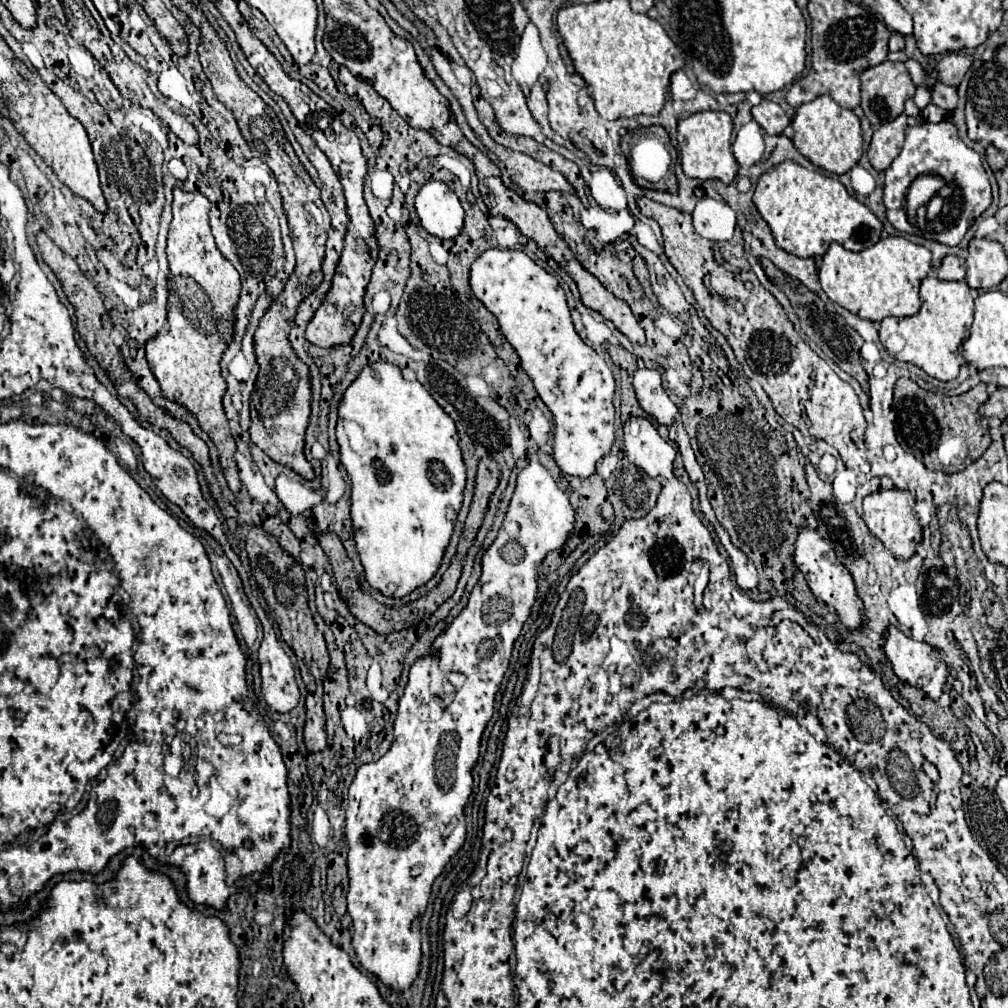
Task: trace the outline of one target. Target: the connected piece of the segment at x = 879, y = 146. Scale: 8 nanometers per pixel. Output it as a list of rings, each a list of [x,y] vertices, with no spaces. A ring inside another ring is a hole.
[[[900,114],[896,120],[890,120],[888,124],[882,124],[874,130],[866,154],[876,170],[886,170],[892,164],[892,160],[900,154],[900,148],[904,144],[904,130],[906,130],[906,114]]]

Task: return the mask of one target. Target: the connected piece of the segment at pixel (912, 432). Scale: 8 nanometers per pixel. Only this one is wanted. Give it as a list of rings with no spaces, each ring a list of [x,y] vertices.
[[[900,378],[894,388],[894,410],[896,410],[896,436],[898,442],[910,450],[918,460],[922,460],[928,468],[942,468],[938,460],[938,444],[942,436],[964,436],[966,440],[966,466],[978,460],[984,450],[990,446],[988,422],[978,414],[980,404],[988,400],[986,384],[978,384],[960,396],[944,396],[922,390],[914,380]]]

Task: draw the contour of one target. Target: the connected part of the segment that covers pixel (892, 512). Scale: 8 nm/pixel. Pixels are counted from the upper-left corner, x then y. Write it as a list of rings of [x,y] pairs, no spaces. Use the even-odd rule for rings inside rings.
[[[878,490],[864,498],[864,522],[868,530],[882,540],[882,544],[894,554],[896,560],[908,560],[916,554],[916,546],[922,540],[922,526],[914,514],[914,496],[908,490]]]

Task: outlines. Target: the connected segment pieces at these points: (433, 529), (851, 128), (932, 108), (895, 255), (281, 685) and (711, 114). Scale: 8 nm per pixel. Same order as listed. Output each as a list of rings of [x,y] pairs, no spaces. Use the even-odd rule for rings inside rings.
[[[374,362],[346,390],[338,410],[340,460],[352,480],[354,540],[368,584],[386,598],[404,598],[434,578],[450,544],[466,486],[466,466],[454,420],[418,382],[406,382],[398,366]]]
[[[818,96],[808,104],[800,104],[796,108],[792,128],[792,142],[796,150],[806,156],[814,166],[824,168],[832,174],[848,172],[852,166],[858,164],[862,156],[862,128],[858,116],[848,108],[840,108],[840,104],[836,104],[830,96]]]
[[[930,103],[924,110],[921,111],[921,115],[928,122],[938,123],[944,119],[947,119],[949,116],[949,112]]]
[[[888,236],[860,252],[850,252],[840,244],[832,242],[828,252],[822,256],[818,278],[822,290],[832,302],[840,304],[842,308],[860,318],[880,322],[886,316],[904,318],[918,312],[918,288],[920,280],[928,276],[928,270],[930,250],[906,240],[904,236]]]
[[[266,616],[258,618],[264,628],[264,638],[258,650],[264,700],[276,712],[290,712],[300,700],[300,690],[294,678],[294,666],[288,654],[282,650],[268,618]]]
[[[704,110],[696,112],[688,118],[682,118],[678,122],[678,148],[680,148],[680,160],[684,174],[688,178],[700,178],[700,180],[712,180],[718,178],[724,184],[730,184],[738,174],[736,158],[732,156],[732,118],[724,110]]]

